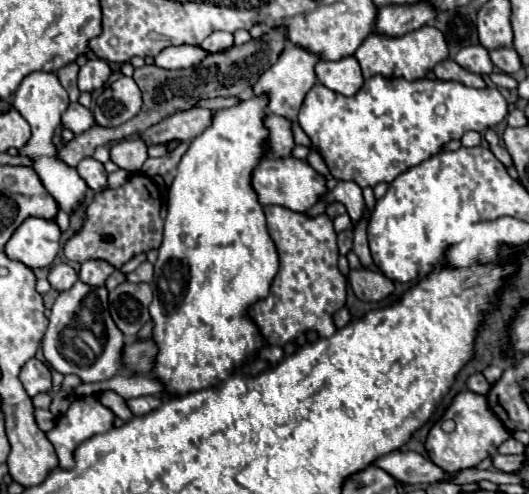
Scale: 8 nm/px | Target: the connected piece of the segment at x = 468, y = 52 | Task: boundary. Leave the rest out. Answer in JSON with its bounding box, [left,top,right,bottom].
[454,45,494,75]

